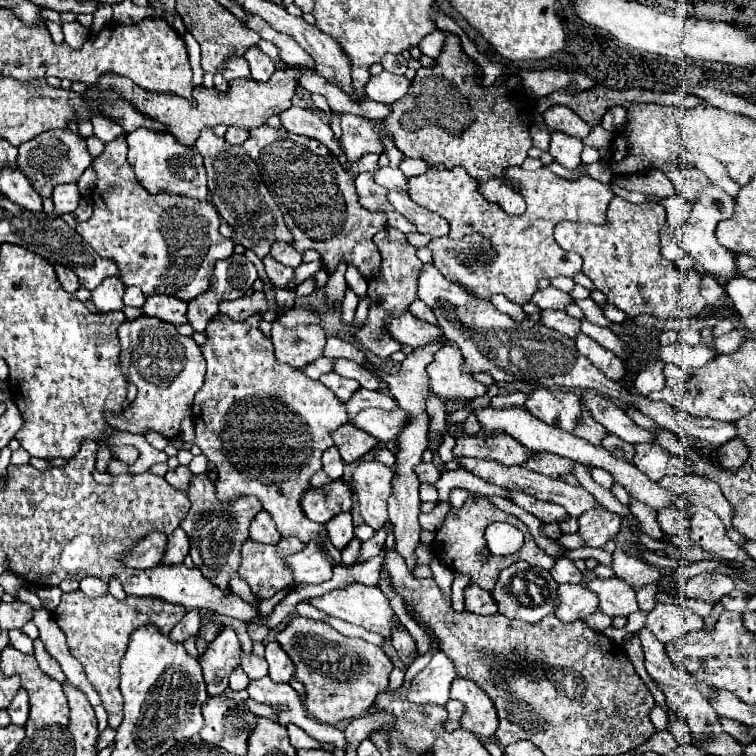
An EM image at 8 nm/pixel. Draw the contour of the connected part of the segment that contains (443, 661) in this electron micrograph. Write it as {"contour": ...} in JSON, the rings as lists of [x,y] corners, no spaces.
{"contour":[[[433,653],[429,665],[411,679],[407,699],[415,705],[445,705],[449,701],[451,681],[457,677],[453,663],[445,653]]]}

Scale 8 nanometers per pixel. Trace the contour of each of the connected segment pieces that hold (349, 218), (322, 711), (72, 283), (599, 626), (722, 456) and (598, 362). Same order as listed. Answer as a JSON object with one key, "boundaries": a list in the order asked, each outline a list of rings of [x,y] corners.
{"boundaries":[[[[261,125],[257,129],[251,129],[249,133],[251,133],[251,137],[243,143],[243,149],[257,163],[267,189],[271,191],[275,203],[279,205],[285,225],[289,227],[289,231],[293,235],[291,245],[301,253],[305,253],[307,249],[315,249],[321,255],[323,269],[329,275],[343,261],[347,265],[355,265],[365,281],[373,279],[379,273],[379,265],[381,265],[381,255],[379,255],[377,245],[373,243],[373,235],[387,227],[387,219],[385,219],[385,215],[381,215],[381,211],[369,211],[369,209],[361,207],[361,203],[357,199],[357,191],[353,187],[355,175],[349,173],[339,163],[339,159],[335,159],[333,153],[323,143],[317,143],[315,139],[309,139],[303,135],[293,135],[293,133],[285,131],[283,127],[273,129],[269,125]]],[[[299,615],[275,639],[293,659],[297,667],[295,677],[305,685],[303,703],[307,715],[319,723],[335,725],[343,719],[359,719],[369,713],[375,697],[387,689],[393,663],[377,645],[345,637],[321,621]]],[[[55,267],[55,273],[57,273],[57,277],[59,277],[59,281],[61,281],[61,287],[67,291],[67,293],[75,293],[81,285],[79,285],[79,279],[77,279],[77,275],[73,275],[73,271],[69,271],[67,267]]],[[[597,611],[593,617],[585,619],[583,623],[585,623],[587,627],[591,627],[593,631],[599,631],[599,633],[601,633],[601,631],[605,631],[607,627],[611,627],[611,619],[609,619],[609,617],[605,617],[605,615],[603,615],[603,613],[599,613],[599,611]]],[[[735,437],[735,439],[731,439],[729,443],[725,443],[725,445],[721,445],[721,447],[717,449],[717,461],[719,461],[719,465],[721,465],[723,469],[737,471],[737,469],[745,463],[747,453],[749,453],[749,449],[745,447],[743,439]]],[[[577,333],[575,343],[577,343],[579,353],[585,355],[597,369],[601,369],[607,379],[619,381],[623,377],[623,373],[625,373],[623,361],[613,351],[601,347],[597,341],[593,341],[591,337],[587,337],[583,333]]]]}

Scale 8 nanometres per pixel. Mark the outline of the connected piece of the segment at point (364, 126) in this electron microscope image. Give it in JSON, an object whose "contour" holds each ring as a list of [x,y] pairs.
{"contour":[[[349,113],[339,115],[341,121],[341,145],[348,161],[355,161],[365,153],[381,154],[384,150],[381,137],[387,135],[383,121],[373,121]]]}

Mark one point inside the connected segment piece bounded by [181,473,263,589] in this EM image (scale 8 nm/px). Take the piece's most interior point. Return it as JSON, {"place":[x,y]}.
{"place":[216,531]}

